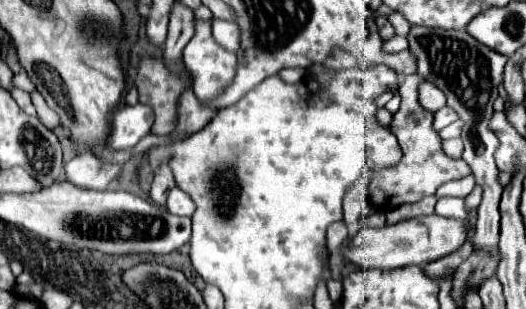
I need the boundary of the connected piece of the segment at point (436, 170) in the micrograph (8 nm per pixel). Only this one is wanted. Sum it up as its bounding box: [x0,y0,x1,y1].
[368,72,470,212]

